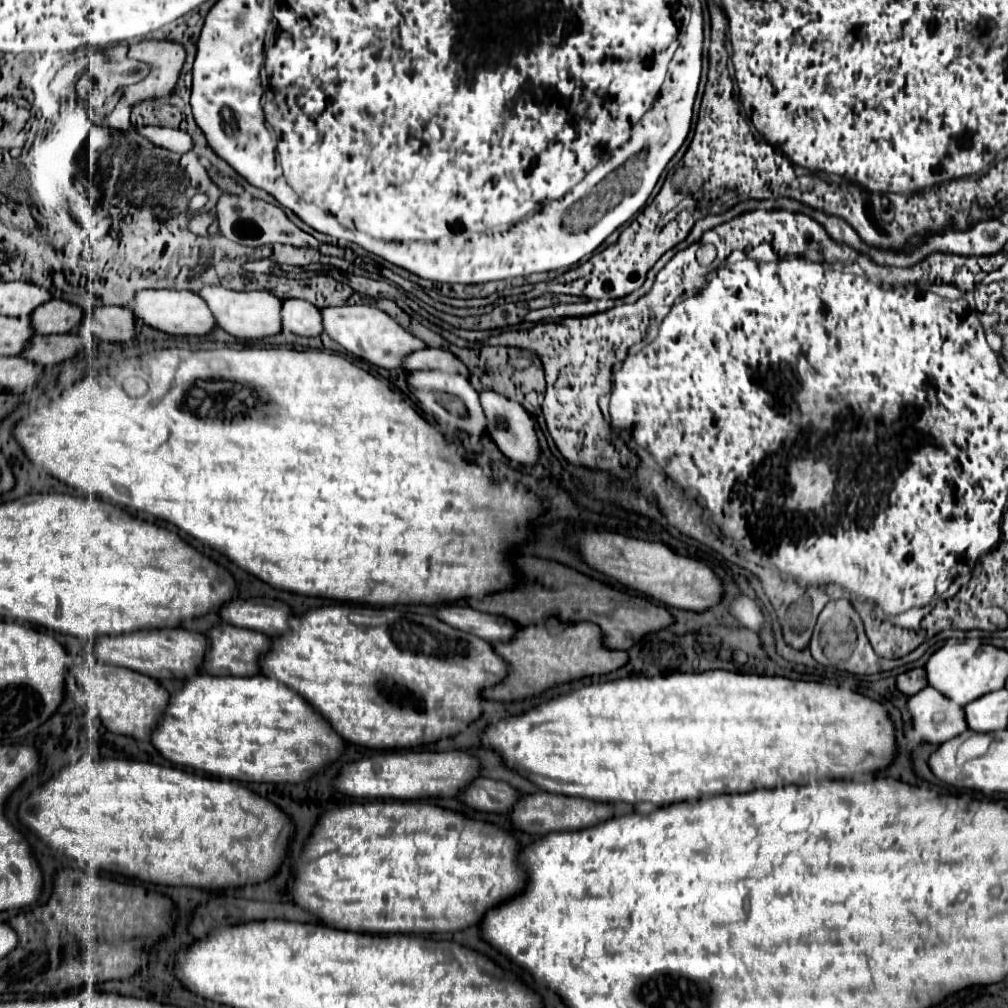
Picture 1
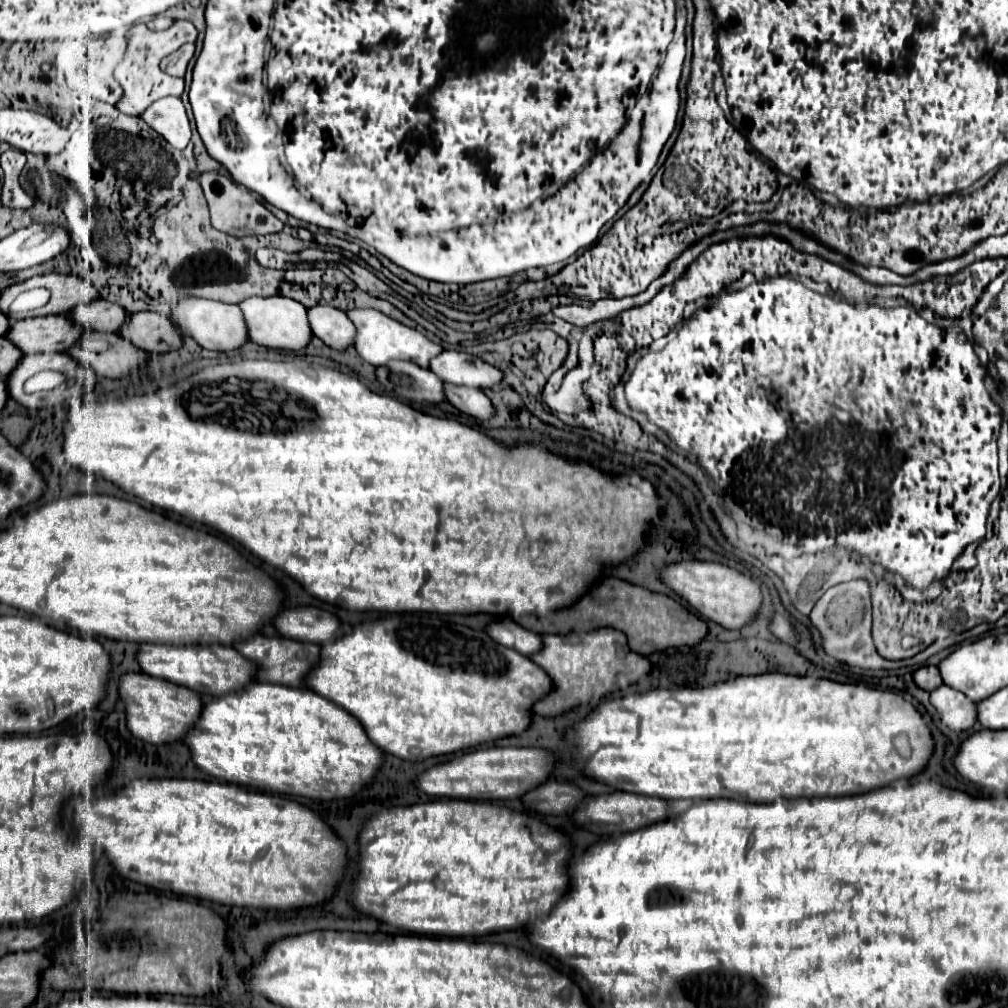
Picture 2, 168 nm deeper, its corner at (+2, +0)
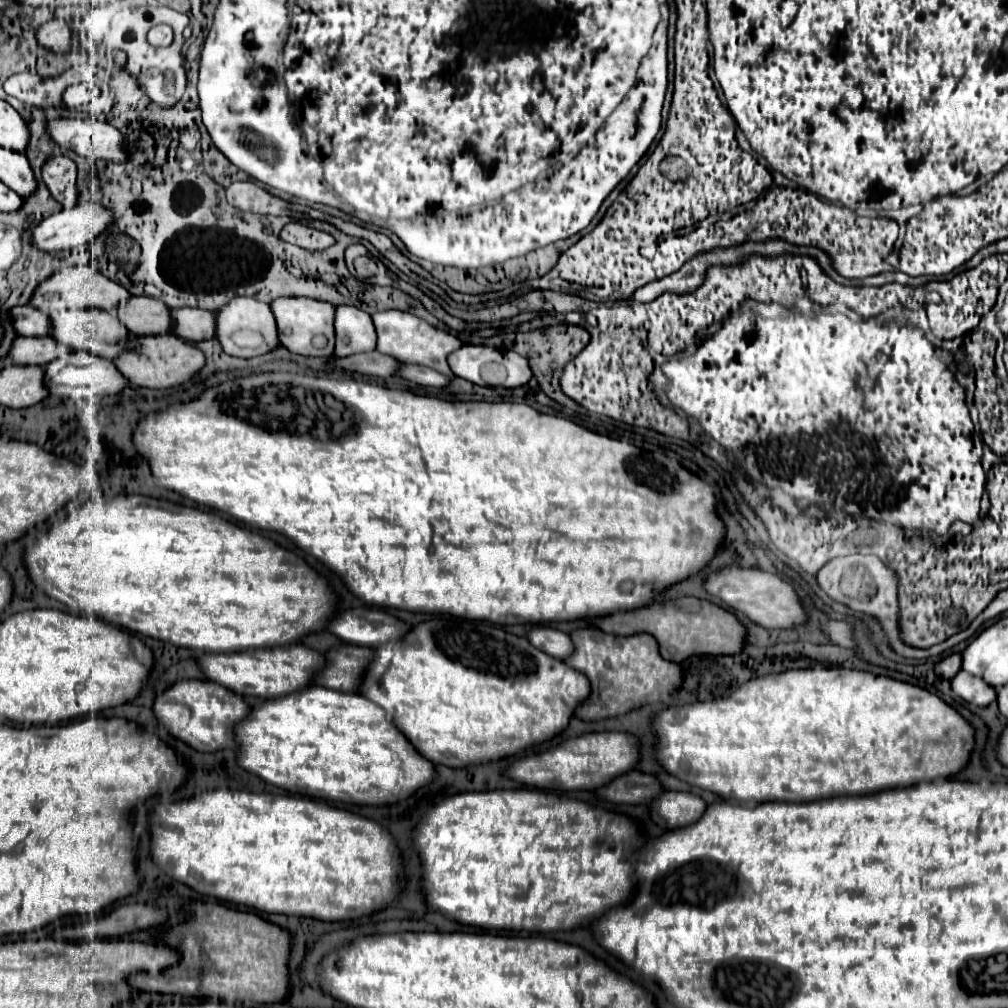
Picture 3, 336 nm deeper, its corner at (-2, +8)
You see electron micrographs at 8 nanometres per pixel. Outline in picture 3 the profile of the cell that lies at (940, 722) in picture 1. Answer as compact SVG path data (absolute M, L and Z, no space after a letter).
M959 671L951 679L951 689L963 701L973 703L973 705L979 705L979 707L987 707L997 697L993 687L989 687L987 683L983 683L983 679L977 679L977 677L973 677L973 675L965 673L965 671Z

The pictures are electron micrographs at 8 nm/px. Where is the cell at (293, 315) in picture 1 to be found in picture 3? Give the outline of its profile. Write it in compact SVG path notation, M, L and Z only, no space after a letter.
M353 305L335 309L335 357L349 357L375 349L375 327L369 313Z

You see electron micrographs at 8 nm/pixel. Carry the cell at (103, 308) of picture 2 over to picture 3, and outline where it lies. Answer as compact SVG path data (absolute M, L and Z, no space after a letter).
M131 295L121 303L121 323L137 335L159 335L171 331L169 307L151 297Z

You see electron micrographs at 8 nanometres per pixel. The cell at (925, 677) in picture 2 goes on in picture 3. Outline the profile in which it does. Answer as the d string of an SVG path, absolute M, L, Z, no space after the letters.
M953 653L935 665L935 675L939 679L951 679L953 675L957 675L959 669L961 669L961 655Z

